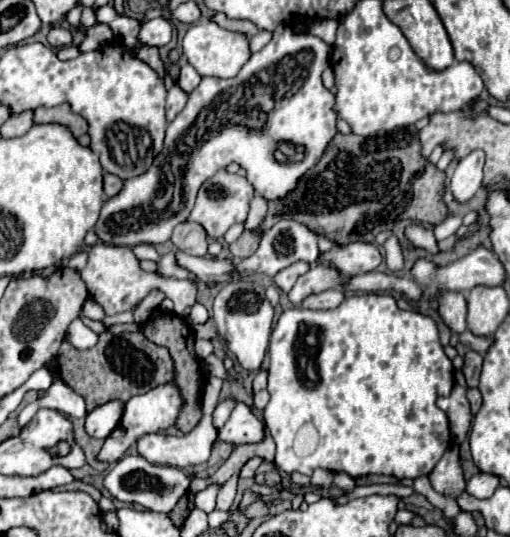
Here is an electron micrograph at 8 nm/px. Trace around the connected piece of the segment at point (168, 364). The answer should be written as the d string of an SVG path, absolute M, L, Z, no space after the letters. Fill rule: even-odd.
M99 334L97 346L83 350L83 352L73 348L67 340L61 344L61 350L57 356L61 380L85 398L87 412L91 412L93 408L107 404L111 400L121 400L123 404L127 404L127 400L131 396L145 394L151 388L175 378L171 354L167 354L167 350L163 346L155 346L153 354L123 352L123 350L131 350L131 346L137 346L139 350L147 348L147 344L145 344L147 340L141 334L135 334L135 336L137 338L133 338L133 334L131 334L131 338L115 338L113 334ZM111 338L113 338L113 342L111 342Z

